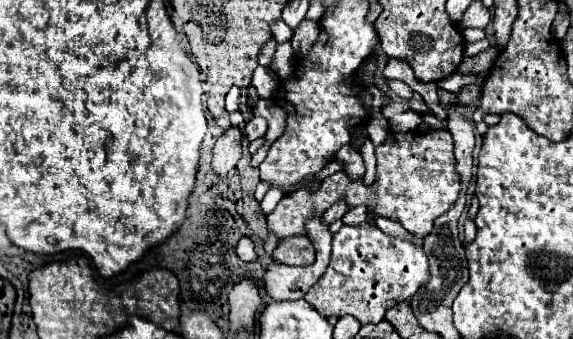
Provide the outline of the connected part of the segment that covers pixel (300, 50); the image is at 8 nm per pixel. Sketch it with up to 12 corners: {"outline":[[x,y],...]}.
{"outline":[[303,20],[291,44],[297,56],[311,50],[319,36],[315,20]]}

